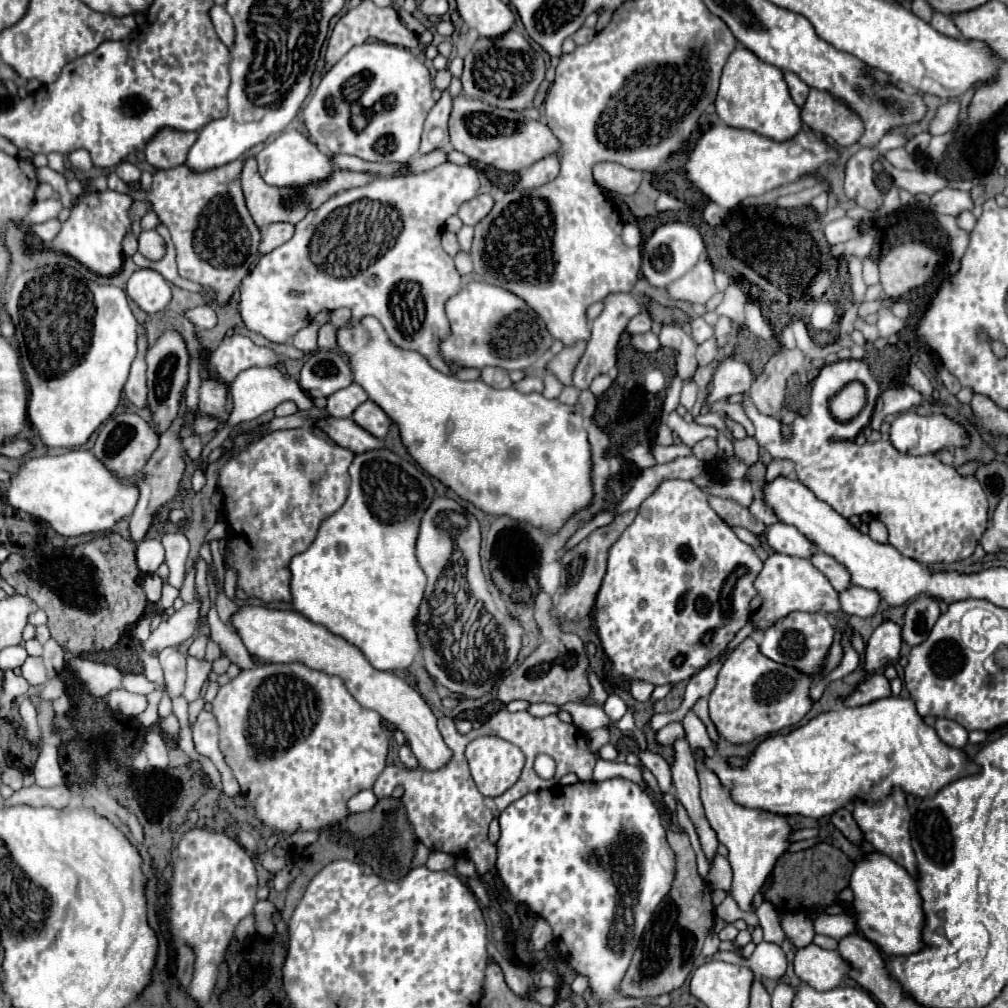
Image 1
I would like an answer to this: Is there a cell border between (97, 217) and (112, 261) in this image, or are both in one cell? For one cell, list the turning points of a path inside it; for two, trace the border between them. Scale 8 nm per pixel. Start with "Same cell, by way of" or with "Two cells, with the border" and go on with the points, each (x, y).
Same cell, by way of (106, 251), (113, 259)

